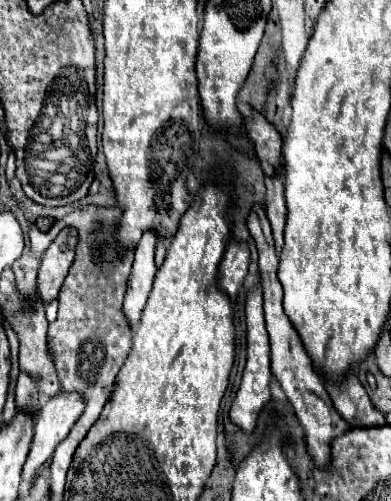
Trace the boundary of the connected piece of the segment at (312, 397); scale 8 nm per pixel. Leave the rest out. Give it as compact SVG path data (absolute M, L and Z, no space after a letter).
M254 206L248 216L248 230L250 236L256 242L258 248L258 266L260 266L260 284L264 292L264 314L266 314L266 330L270 334L270 360L272 360L272 374L280 380L290 404L296 410L296 416L306 432L306 444L310 456L316 460L318 466L328 466L330 462L330 440L344 434L350 426L340 418L336 408L332 406L332 400L318 376L318 372L312 366L312 358L308 358L308 352L304 350L304 344L300 342L300 336L296 334L296 328L292 322L288 322L288 316L282 310L282 284L276 276L278 272L278 256L274 250L272 230L270 222L264 214L264 208Z

